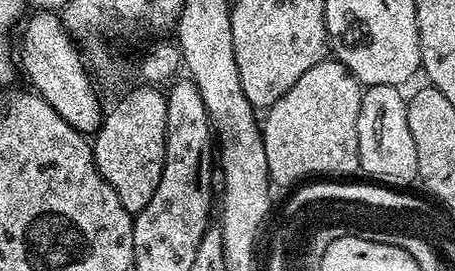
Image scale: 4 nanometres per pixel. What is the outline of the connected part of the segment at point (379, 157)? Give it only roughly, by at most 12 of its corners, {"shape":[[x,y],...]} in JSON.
{"shape":[[368,86],[359,171],[383,185],[419,177],[400,88]]}

